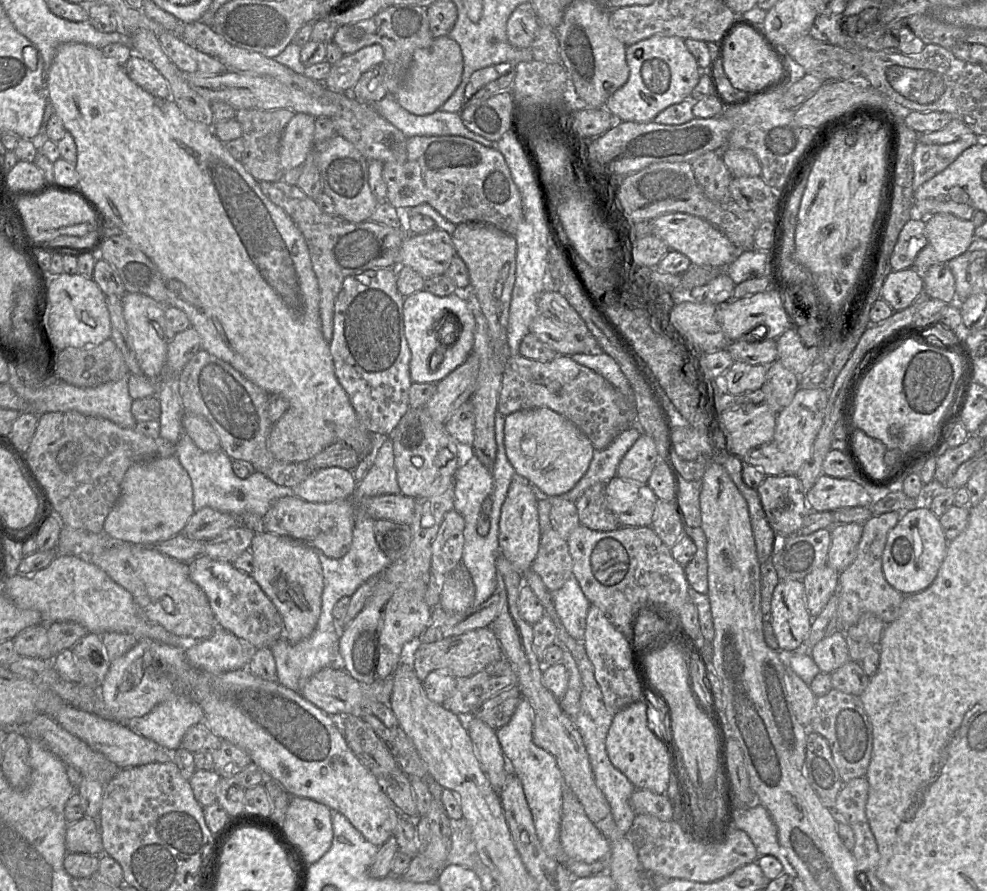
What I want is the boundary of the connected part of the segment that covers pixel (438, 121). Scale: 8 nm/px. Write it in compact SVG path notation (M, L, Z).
M393 96L369 103L377 113L399 129L407 138L413 136L462 136L497 150L492 142L468 130L459 113L437 110L428 115L415 115L403 109Z

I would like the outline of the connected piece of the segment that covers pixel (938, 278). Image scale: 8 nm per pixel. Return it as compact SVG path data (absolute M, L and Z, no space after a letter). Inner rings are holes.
M947 264L933 265L922 275L927 296L946 304L958 303L955 278Z

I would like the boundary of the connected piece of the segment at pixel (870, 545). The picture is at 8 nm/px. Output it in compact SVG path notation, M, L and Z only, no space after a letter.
M888 512L872 516L863 524L863 531L857 547L856 557L851 565L839 575L838 628L845 632L855 625L865 613L872 613L885 624L896 619L904 595L894 589L885 579L882 568L882 555L889 531L896 526L905 512Z

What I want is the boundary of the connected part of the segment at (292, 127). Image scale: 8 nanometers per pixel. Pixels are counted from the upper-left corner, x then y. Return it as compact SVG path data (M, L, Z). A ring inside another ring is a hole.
M295 113L286 125L279 144L279 161L284 171L301 166L314 148L315 118Z

